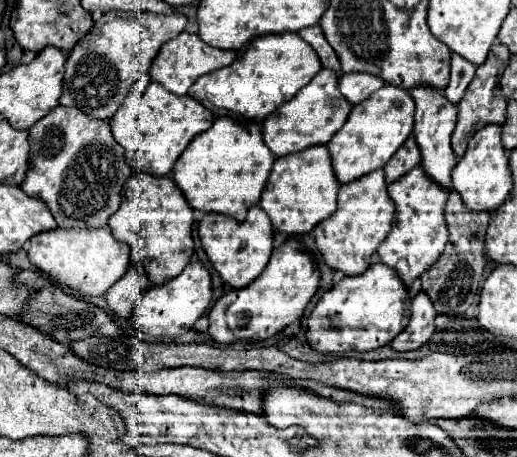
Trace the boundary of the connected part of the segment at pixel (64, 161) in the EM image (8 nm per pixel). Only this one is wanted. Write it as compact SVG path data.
M56 106L40 118L30 130L30 170L26 174L26 180L22 182L22 188L28 196L42 198L52 216L56 218L60 228L104 228L108 226L108 218L118 210L120 206L120 192L128 176L132 174L132 168L128 166L124 158L122 146L112 138L110 122L90 118L88 114L76 110L76 108L64 108Z

